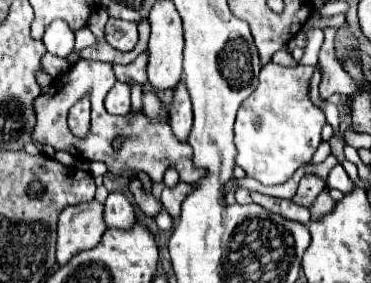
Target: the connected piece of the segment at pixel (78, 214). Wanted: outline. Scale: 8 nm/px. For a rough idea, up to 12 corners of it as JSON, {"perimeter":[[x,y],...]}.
{"perimeter":[[90,203],[60,213],[60,267],[96,247],[106,231],[104,207]]}

